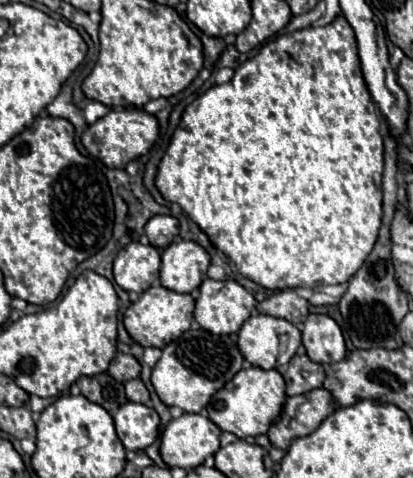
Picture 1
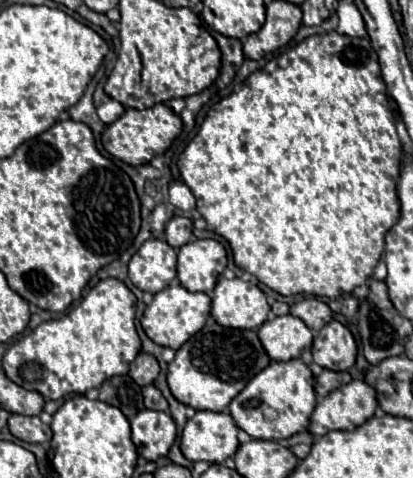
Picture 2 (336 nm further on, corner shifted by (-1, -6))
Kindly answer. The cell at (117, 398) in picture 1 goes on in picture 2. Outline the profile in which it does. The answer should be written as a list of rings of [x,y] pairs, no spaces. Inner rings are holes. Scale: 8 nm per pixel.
[[[130,376],[108,378],[100,388],[100,400],[120,408],[128,420],[134,418],[134,414],[138,414],[140,410],[144,410],[142,388]]]

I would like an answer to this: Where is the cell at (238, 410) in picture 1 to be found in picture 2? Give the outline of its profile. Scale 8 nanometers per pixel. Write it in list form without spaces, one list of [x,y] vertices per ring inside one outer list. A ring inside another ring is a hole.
[[[302,358],[290,362],[272,362],[260,374],[256,374],[248,386],[230,402],[230,414],[236,424],[252,438],[260,440],[288,440],[290,436],[304,432],[310,426],[310,414],[316,406],[314,374]],[[274,410],[274,418],[266,412]]]

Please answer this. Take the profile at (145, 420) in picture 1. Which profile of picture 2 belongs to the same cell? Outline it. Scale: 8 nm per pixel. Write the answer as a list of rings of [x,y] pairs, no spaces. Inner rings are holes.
[[[142,410],[132,418],[130,426],[138,454],[150,462],[166,456],[176,440],[176,424],[166,412]]]

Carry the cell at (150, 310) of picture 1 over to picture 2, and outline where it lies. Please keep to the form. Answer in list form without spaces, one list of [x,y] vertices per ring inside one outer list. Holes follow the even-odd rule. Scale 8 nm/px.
[[[170,284],[168,288],[154,294],[154,300],[152,304],[146,306],[140,322],[150,340],[154,340],[160,346],[178,350],[190,336],[194,336],[206,324],[210,316],[210,308],[212,308],[212,298],[208,294],[190,292],[182,284]]]

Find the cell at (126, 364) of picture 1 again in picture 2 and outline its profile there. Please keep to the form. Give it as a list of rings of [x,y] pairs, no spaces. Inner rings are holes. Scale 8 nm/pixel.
[[[140,352],[136,356],[136,360],[130,364],[130,378],[140,384],[140,386],[148,386],[156,380],[156,376],[160,374],[160,366],[158,366],[158,360],[152,356],[152,354],[146,354],[146,352]]]

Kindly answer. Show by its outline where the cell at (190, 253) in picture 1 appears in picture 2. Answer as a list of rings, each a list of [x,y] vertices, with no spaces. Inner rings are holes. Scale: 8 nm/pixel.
[[[194,240],[178,250],[178,278],[190,292],[210,292],[228,264],[218,240]]]

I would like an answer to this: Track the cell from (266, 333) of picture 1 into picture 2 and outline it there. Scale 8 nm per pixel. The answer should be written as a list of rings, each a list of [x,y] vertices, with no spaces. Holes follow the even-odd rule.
[[[286,314],[264,322],[258,330],[258,338],[272,360],[286,362],[310,350],[314,334],[300,318]]]

